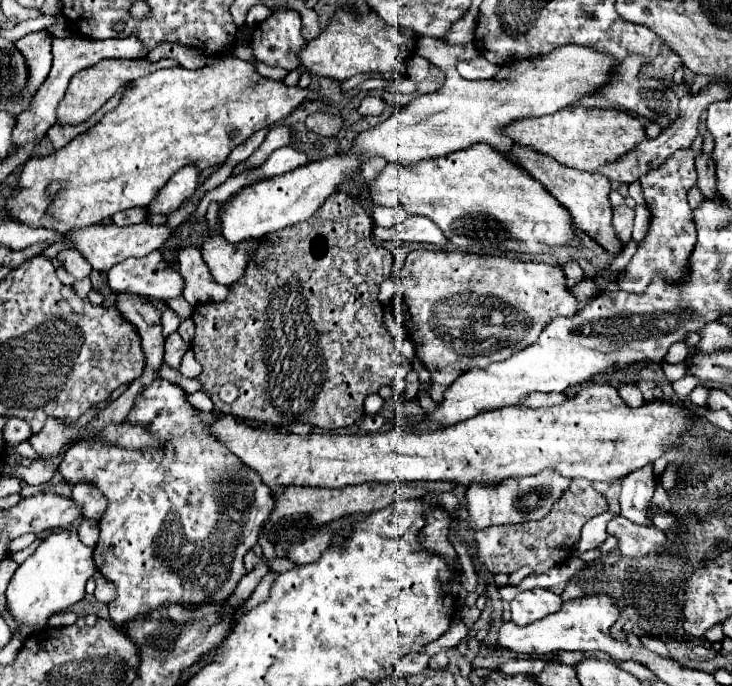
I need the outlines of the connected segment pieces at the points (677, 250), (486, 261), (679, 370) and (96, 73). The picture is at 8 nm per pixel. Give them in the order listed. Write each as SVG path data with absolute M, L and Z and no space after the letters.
M680 149L672 153L658 169L648 171L644 177L640 177L640 185L644 191L646 207L650 211L650 227L644 239L640 241L638 251L634 253L632 261L618 275L618 287L624 291L634 291L634 293L642 293L654 273L664 273L668 281L672 283L680 281L682 275L686 273L686 265L696 243L694 219L686 201L688 189L696 185L694 151Z
M418 249L408 253L404 267L396 279L394 315L404 329L414 337L416 355L432 375L430 395L434 401L460 377L468 367L488 367L494 361L504 361L524 349L554 317L572 317L578 311L578 301L564 287L564 271L548 263L524 263L514 255L488 255L470 251Z
M664 363L664 365L662 365L662 371L664 371L666 379L668 379L670 383L674 383L676 379L680 379L680 377L684 377L684 375L686 375L686 365L684 365L684 363L678 363L678 365Z
M106 59L90 69L82 69L76 73L68 85L66 97L58 105L58 121L64 125L80 125L88 121L116 91L120 91L128 81L134 81L142 75L154 73L162 67L180 67L176 59L160 59L156 63L148 63L146 59Z

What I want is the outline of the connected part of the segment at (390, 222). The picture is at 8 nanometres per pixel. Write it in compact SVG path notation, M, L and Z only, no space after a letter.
M374 207L372 217L380 227L394 227L406 221L410 215L402 207Z

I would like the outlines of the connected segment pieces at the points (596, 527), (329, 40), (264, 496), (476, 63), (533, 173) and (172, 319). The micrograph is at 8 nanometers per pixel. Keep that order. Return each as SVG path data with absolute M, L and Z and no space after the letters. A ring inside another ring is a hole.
M606 511L602 515L596 515L594 519L590 519L584 527L582 527L582 535L578 541L578 549L574 549L574 553L584 553L590 549L596 549L598 545L604 543L606 539L606 523L616 517L616 513Z
M340 5L336 13L330 17L330 23L322 29L322 33L312 39L306 49L302 49L300 59L302 65L322 77L344 81L358 73L380 71L382 79L400 79L406 77L406 61L414 53L406 53L406 49L414 49L416 41L412 41L410 31L394 29L386 25L374 11L360 15L348 5ZM408 33L408 37L406 37ZM378 43L378 49L376 49Z
M158 379L154 381L154 385L148 385L136 399L132 411L126 415L124 423L128 425L142 425L144 429L152 429L154 437L158 437L160 441L166 441L166 449L142 449L142 451L132 451L132 449L124 449L120 445L114 445L114 441L106 441L104 435L96 435L96 437L88 437L82 441L76 441L64 455L64 461L60 463L60 475L70 481L72 485L80 483L80 481L92 481L108 499L108 509L104 513L104 517L100 519L100 539L94 547L94 563L98 567L98 571L102 573L104 579L108 579L110 583L116 585L116 599L108 605L108 613L110 619L114 623L126 623L134 617L142 617L146 613L150 613L154 607L158 605L168 605L168 603L184 603L184 605L202 605L202 603L216 603L216 601L224 601L228 599L238 581L246 575L244 569L244 555L250 551L250 547L254 547L254 543L258 541L258 533L264 525L264 521L268 519L268 515L274 509L274 497L270 495L270 489L262 483L262 479L248 467L244 465L234 453L230 453L222 443L218 443L218 439L210 433L210 425L204 423L196 409L190 405L188 395L184 393L182 387L178 387L176 383L170 383L166 379Z
M474 57L470 61L458 63L458 73L464 79L492 79L500 71L500 65L488 63L484 57Z
M514 145L514 155L520 161L520 165L530 173L530 177L534 177L536 181L542 183L542 187L546 191L550 191L550 195L566 207L566 211L570 213L574 227L580 229L582 233L590 235L598 245L602 245L610 255L618 255L622 253L622 241L618 239L614 227L612 227L612 205L608 199L610 193L610 181L604 175L598 173L582 173L576 169L568 169L564 165L558 165L554 159L544 157L542 153L532 151L530 147L518 147Z
M166 307L164 313L162 313L162 335L164 335L164 339L166 339L170 333L174 333L174 331L178 329L178 325L180 325L178 315L176 315L170 307Z

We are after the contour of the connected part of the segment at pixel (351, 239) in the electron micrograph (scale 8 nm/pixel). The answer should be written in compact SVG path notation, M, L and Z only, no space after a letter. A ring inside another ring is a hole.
M334 191L324 201L324 205L318 209L318 213L314 217L310 217L310 219L298 223L298 225L290 225L286 229L280 229L278 233L270 233L270 237L260 237L258 239L258 249L254 249L254 255L258 253L258 259L268 257L270 261L262 269L256 269L254 261L250 261L250 265L246 265L246 273L242 275L242 281L234 281L234 285L230 287L228 301L224 301L224 303L206 301L206 303L194 305L192 321L194 321L194 327L196 327L196 333L194 333L190 349L194 351L196 359L204 367L204 371L198 375L198 379L202 381L202 391L208 393L210 399L214 401L214 411L244 417L240 413L240 409L250 409L250 417L254 417L252 409L256 405L256 421L264 421L264 423L270 423L270 425L290 425L290 423L298 421L298 423L310 423L310 425L320 427L320 429L340 429L340 427L348 427L348 425L362 419L364 415L363 403L366 395L376 393L382 385L392 383L394 377L406 377L412 371L412 365L394 347L394 343L390 339L390 333L388 333L386 325L382 323L382 305L380 305L380 317L378 317L378 299L376 299L378 297L378 287L392 273L392 253L386 247L374 245L372 227L374 227L372 217L362 209L362 205L354 203L344 191ZM228 381L232 381L240 387L240 397L232 405L226 405L218 399L218 389Z

